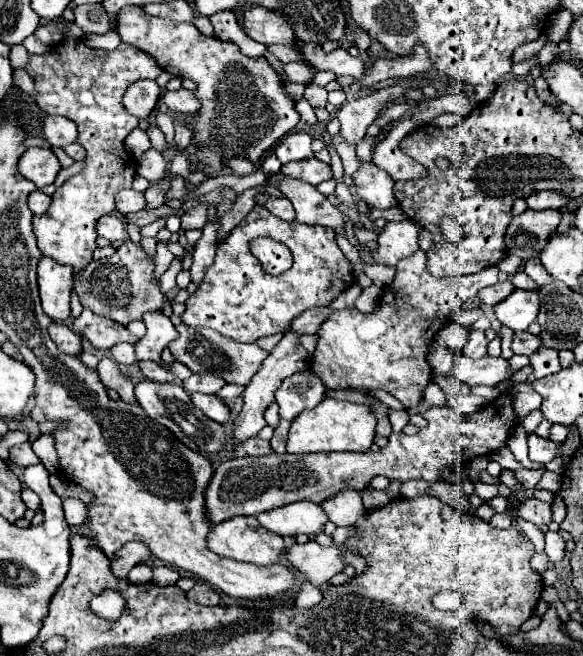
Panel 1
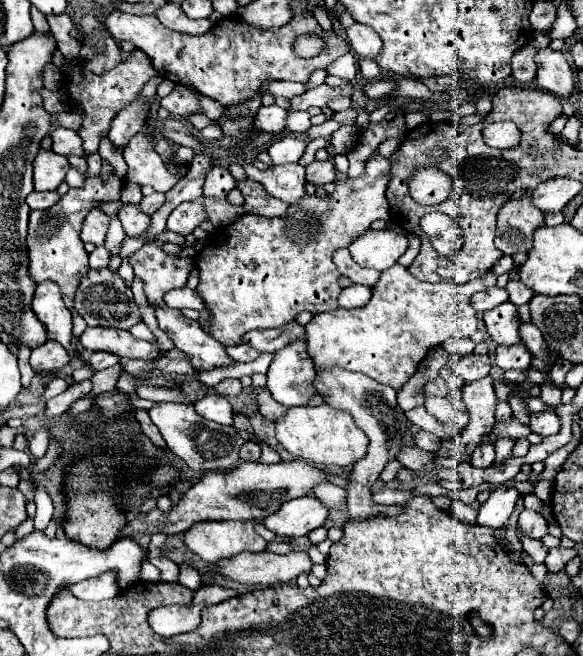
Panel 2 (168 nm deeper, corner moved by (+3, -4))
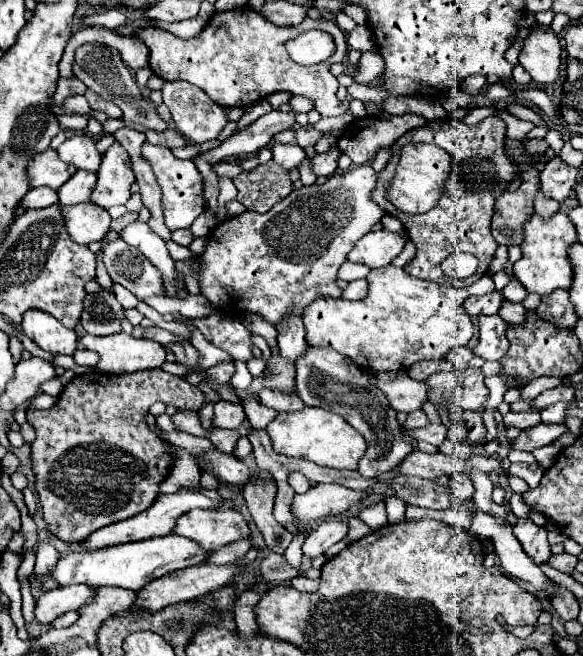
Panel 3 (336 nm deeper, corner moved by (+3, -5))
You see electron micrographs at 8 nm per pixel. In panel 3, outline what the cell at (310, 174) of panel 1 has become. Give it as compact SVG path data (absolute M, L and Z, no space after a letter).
M337 147L329 149L327 153L317 153L311 159L311 167L315 171L315 175L323 175L323 177L331 177L337 169L337 159L341 157L341 151Z

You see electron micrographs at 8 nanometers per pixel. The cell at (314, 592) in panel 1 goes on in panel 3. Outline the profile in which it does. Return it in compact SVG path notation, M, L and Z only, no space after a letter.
M298 534L294 536L293 540L284 553L285 559L292 567L296 568L300 572L300 576L302 577L304 577L304 572L300 570L301 560L303 556L301 548L305 537L306 536L304 534Z

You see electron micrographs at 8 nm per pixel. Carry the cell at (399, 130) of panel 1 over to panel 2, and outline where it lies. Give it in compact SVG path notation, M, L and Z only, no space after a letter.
M375 152L367 160L367 170L363 178L349 178L337 182L337 188L331 196L305 196L301 204L289 206L283 218L263 218L255 214L243 214L233 224L217 228L205 248L197 254L195 264L199 268L199 286L197 292L203 298L205 312L209 314L209 334L225 346L243 344L243 336L259 328L279 328L293 320L299 312L327 312L337 310L337 298L341 294L341 272L333 264L333 252L341 246L349 246L357 240L373 220L389 220L385 190L391 180L391 160Z

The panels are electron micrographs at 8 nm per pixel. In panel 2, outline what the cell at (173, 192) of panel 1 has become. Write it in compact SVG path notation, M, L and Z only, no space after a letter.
M153 192L151 196L143 196L143 200L141 200L141 210L145 210L149 216L151 214L155 214L157 212L157 208L161 206L165 202L165 194L161 194L161 192Z

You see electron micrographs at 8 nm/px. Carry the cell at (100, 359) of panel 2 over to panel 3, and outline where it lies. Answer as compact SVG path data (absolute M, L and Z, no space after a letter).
M77 349L73 353L73 359L77 365L85 365L85 367L93 367L97 363L97 357L93 351L87 351L87 349Z

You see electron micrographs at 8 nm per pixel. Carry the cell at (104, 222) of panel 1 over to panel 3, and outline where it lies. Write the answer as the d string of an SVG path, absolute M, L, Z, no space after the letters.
M79 203L71 207L61 207L65 229L69 237L81 245L89 245L93 241L101 241L109 231L111 217L105 209L89 203Z

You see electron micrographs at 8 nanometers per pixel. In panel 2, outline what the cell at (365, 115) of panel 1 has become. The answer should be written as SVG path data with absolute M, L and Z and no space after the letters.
M331 118L331 120L325 120L323 124L317 126L311 126L311 128L306 132L306 135L309 140L313 138L331 138L331 136L343 126L339 120Z

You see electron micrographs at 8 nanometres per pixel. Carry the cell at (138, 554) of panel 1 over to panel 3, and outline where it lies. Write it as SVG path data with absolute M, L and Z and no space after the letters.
M65 585L43 593L35 603L35 619L39 625L51 625L59 615L77 611L91 597L89 585Z

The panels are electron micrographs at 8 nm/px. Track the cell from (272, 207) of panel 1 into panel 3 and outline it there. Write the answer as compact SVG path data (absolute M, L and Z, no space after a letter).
M275 161L263 163L253 171L243 171L233 179L237 187L237 201L245 205L247 211L267 213L275 203L293 191L289 173L281 169Z

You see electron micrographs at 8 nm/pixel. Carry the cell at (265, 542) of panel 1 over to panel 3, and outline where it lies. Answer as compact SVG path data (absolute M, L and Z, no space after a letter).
M193 509L177 519L173 531L197 541L209 551L217 551L227 543L249 537L247 521L235 509Z

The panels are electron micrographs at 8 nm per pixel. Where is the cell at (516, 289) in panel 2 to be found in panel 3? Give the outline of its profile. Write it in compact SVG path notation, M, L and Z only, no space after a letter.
M511 279L505 287L503 287L503 297L507 299L507 301L511 301L511 303L521 303L523 299L525 299L525 295L527 295L527 291L525 291L525 287L517 281L517 279Z

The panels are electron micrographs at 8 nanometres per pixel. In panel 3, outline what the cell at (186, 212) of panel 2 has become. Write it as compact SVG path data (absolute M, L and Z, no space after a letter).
M143 143L141 145L141 157L151 165L151 171L161 187L161 205L163 205L163 217L165 225L171 231L191 227L191 223L205 211L205 201L203 201L203 177L197 171L193 161L181 161L177 159L171 149L161 147L161 145L151 145Z

